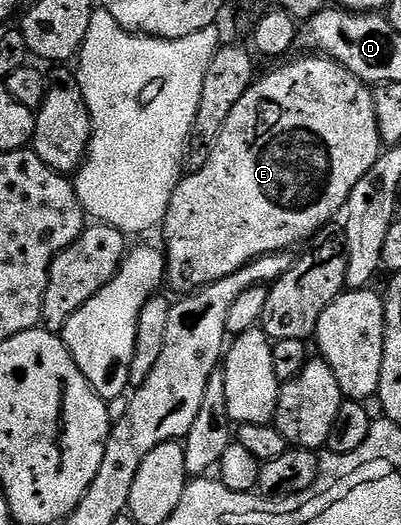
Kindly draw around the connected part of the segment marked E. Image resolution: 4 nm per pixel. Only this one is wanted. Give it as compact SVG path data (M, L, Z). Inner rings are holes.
M298 56L295 62L287 61L285 64L287 66L282 66L279 70L274 70L271 74L266 74L259 77L254 83L248 88L248 92L244 92L244 96L240 96L240 100L236 103L236 108L232 108L232 116L228 116L228 120L224 124L224 128L218 133L218 137L214 139L212 143L212 149L206 155L206 161L201 163L197 167L198 171L195 174L187 173L183 177L182 181L178 183L176 192L172 196L172 204L168 204L168 212L166 213L166 220L164 223L164 231L166 230L166 246L164 245L164 253L166 255L166 276L169 285L174 285L176 289L182 290L178 292L193 292L196 290L201 290L203 286L208 286L215 282L216 280L224 280L224 276L232 276L232 272L236 272L240 268L244 268L244 264L248 264L252 259L259 258L265 254L281 254L283 252L289 251L290 246L294 246L297 242L302 242L305 238L310 238L326 221L329 220L330 214L334 214L345 207L346 201L350 198L350 193L352 188L356 188L356 184L360 184L360 179L364 177L364 172L368 172L368 168L372 168L372 164L376 164L378 155L383 153L384 143L380 132L378 131L378 121L376 120L376 112L374 111L374 91L365 82L361 82L356 76L352 76L352 72L348 72L348 68L344 68L338 62L334 62L331 58L325 56Z

